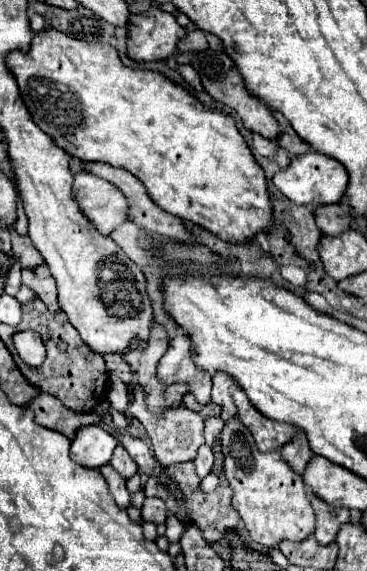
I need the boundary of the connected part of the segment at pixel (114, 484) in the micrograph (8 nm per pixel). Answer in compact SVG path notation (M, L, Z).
M103 465L99 471L105 477L105 481L109 485L109 491L115 497L117 505L119 507L127 507L129 505L129 491L127 485L125 485L125 479L111 465Z

